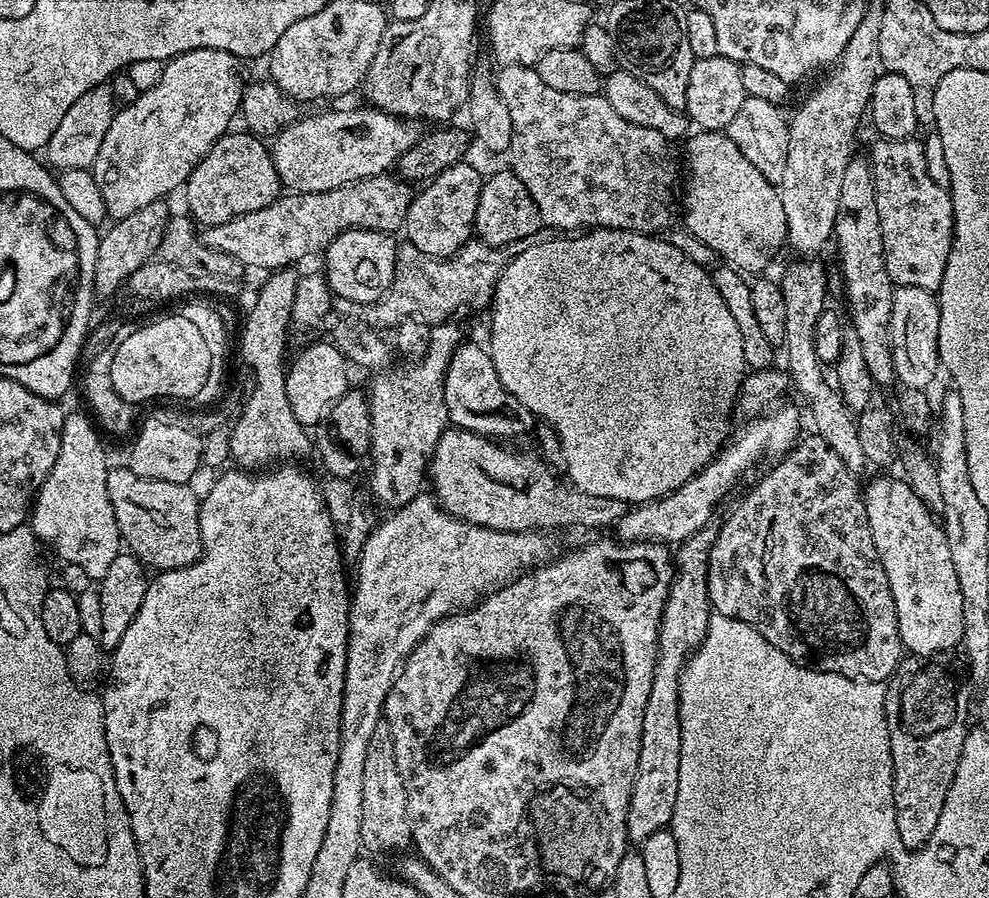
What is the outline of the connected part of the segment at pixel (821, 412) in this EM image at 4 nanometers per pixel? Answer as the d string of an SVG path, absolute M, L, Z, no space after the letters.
M806 258L799 261L796 272L788 272L780 278L783 298L786 305L786 338L783 347L786 350L786 366L793 389L808 402L808 408L814 424L813 431L845 462L847 469L857 476L863 475L868 461L858 436L855 417L844 402L843 393L831 383L826 382L824 365L815 353L814 331L818 318L826 310L828 284L826 272L817 259Z

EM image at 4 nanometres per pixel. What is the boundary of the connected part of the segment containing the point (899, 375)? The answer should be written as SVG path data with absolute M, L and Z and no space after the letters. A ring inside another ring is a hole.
M899 285L892 294L890 338L896 380L905 388L927 389L928 383L941 371L938 350L938 322L940 301L935 291L918 286Z

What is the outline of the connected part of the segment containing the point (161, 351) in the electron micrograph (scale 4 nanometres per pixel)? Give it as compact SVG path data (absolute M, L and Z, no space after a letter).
M177 314L164 316L145 328L137 326L130 338L115 347L110 379L118 395L133 406L156 400L159 396L173 396L176 400L193 398L208 380L214 363L213 354L206 347L198 327Z

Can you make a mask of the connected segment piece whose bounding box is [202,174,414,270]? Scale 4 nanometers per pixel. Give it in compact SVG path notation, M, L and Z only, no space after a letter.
M396 174L371 176L329 192L284 194L262 210L230 218L230 222L207 225L202 239L206 246L230 254L230 258L238 258L245 269L279 270L295 265L295 260L306 259L308 252L323 253L328 244L338 238L338 234L351 228L399 233L404 227L413 195L413 185Z

